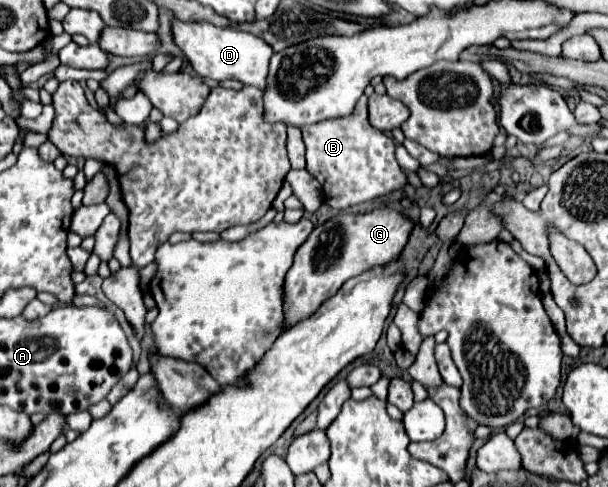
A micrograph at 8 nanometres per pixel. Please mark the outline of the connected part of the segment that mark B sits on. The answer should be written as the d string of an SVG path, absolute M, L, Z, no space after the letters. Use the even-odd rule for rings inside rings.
M367 96L359 98L349 116L303 126L301 130L307 146L307 172L321 182L329 206L349 208L407 186L407 178L395 160L395 142L367 120Z

